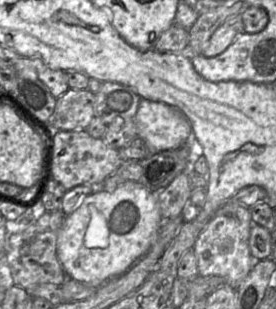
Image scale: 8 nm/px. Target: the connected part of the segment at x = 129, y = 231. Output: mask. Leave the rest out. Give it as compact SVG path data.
M122 184L116 189L96 189L79 207L64 216L56 241L57 258L68 278L91 287L100 287L126 272L150 250L163 220L156 195L139 184Z

